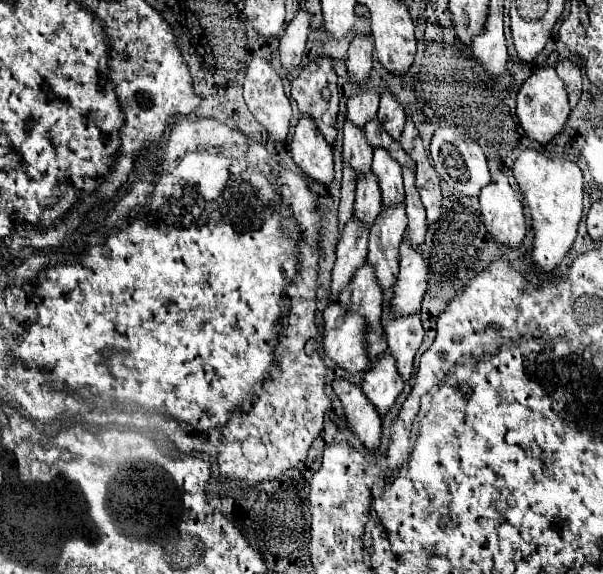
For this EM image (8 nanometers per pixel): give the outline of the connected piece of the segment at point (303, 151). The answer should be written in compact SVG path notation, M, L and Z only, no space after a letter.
M301 117L291 141L291 155L295 165L313 181L329 185L333 181L333 151L321 137L311 117Z

